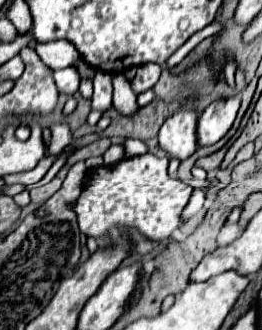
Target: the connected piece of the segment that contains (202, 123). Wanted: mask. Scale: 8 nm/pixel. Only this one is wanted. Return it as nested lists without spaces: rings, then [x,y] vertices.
[[[238,95],[216,99],[214,103],[210,103],[198,119],[198,145],[202,147],[218,143],[230,131],[238,109],[240,109]]]

